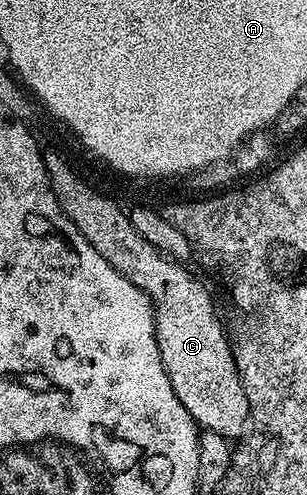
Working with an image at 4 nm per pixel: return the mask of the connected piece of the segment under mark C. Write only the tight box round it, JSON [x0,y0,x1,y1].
[97,223,251,439]

